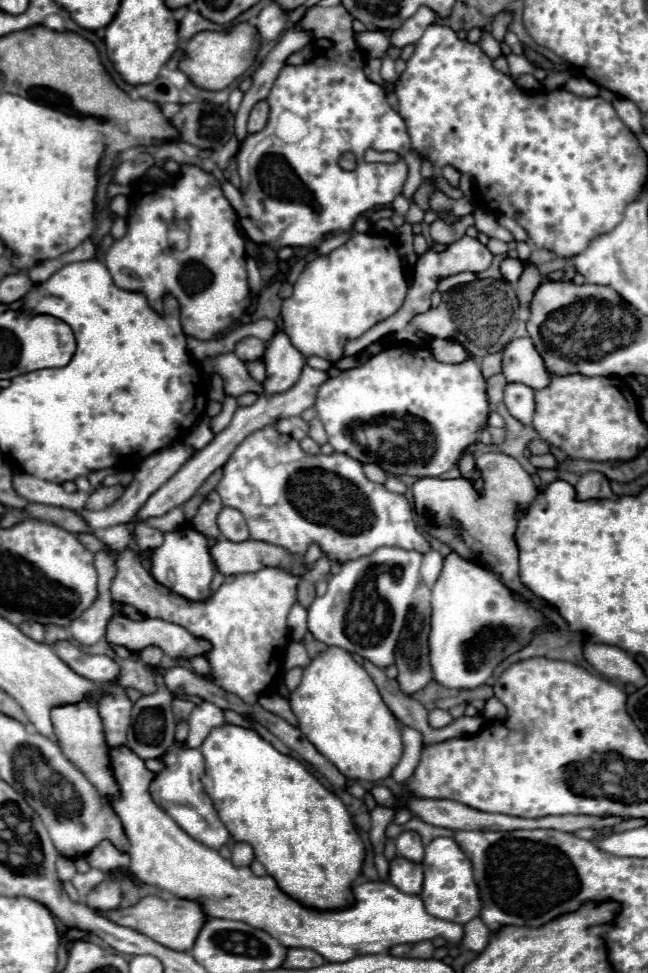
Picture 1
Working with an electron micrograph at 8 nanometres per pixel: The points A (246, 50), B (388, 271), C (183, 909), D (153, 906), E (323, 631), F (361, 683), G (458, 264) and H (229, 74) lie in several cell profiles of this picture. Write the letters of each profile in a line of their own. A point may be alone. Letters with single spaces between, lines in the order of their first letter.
A H
B
C D
E
F
G

